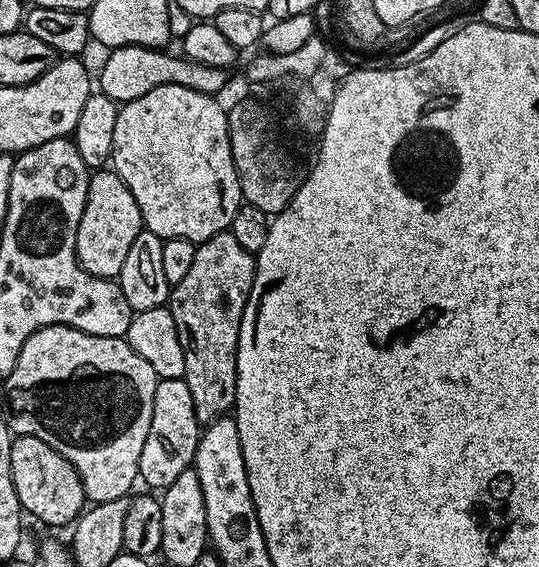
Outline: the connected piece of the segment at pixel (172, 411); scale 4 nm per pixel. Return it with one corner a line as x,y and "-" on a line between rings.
157,379
154,390
154,414
150,418
150,434
146,434
146,446
142,446
142,458
140,459
139,479
144,480
152,488
163,490
182,474
182,470
193,467
200,441
202,425
194,414
194,397
190,394
190,386
185,380

